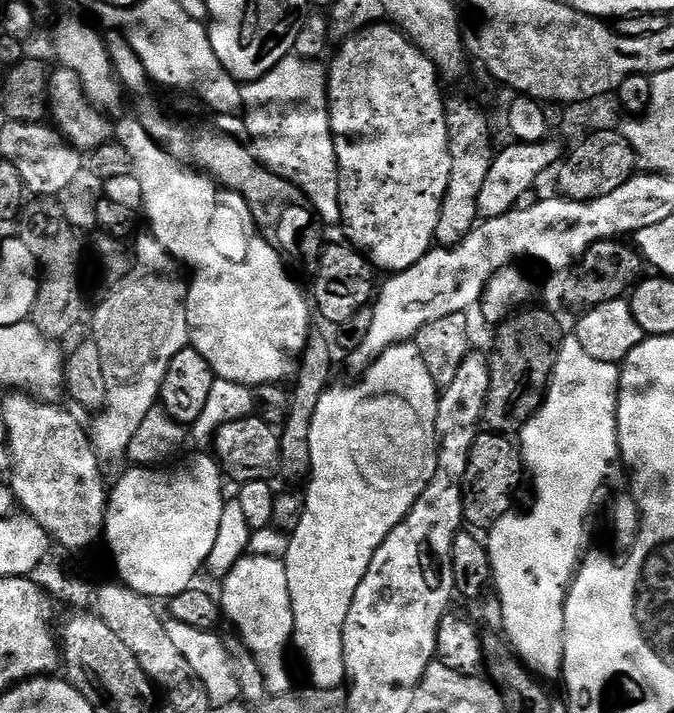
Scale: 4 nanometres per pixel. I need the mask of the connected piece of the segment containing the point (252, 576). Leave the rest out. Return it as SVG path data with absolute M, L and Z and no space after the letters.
M246 554L240 563L223 577L224 589L218 592L218 599L223 615L230 623L236 627L238 635L244 639L244 644L248 647L248 652L252 655L252 660L256 663L256 668L260 671L260 676L264 679L264 684L268 687L269 697L281 696L293 691L292 672L288 669L288 644L293 643L296 626L294 624L294 606L290 598L290 586L286 576L286 566L283 559L275 560L269 556L254 556Z

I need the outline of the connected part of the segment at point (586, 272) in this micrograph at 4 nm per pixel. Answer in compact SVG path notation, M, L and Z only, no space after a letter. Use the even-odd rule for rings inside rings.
M620 238L603 240L590 246L586 255L563 277L564 300L572 308L587 310L627 297L633 285L641 279L640 271L645 268L644 257L631 243Z

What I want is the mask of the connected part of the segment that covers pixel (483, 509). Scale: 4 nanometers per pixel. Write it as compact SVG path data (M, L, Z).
M491 430L481 431L477 436L474 446L470 450L470 466L466 466L466 478L464 479L464 519L473 529L491 529L492 525L498 523L502 517L509 515L513 511L512 499L516 496L516 491L520 488L520 483L526 480L526 465L519 447L512 444L507 435Z

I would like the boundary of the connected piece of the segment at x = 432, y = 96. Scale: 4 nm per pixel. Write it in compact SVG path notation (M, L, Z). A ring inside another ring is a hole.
M388 22L374 24L365 32L351 36L339 45L340 53L333 55L332 69L327 69L329 116L332 122L332 134L336 137L336 157L340 163L340 219L342 228L348 231L347 239L351 247L368 257L373 269L384 271L384 274L395 274L410 270L423 256L432 251L436 244L438 218L446 190L450 186L450 138L444 113L445 93L440 93L441 77L438 69L421 48L417 48L399 28Z

